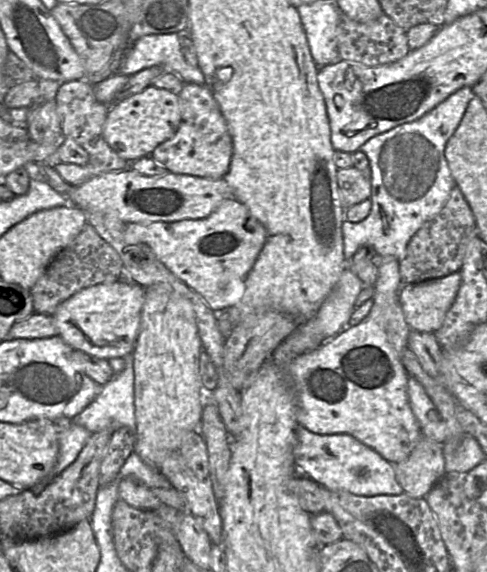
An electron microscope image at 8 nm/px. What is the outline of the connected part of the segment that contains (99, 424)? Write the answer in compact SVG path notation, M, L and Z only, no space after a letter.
M131 364L100 387L92 403L72 420L89 432L127 427L135 431L134 375Z

